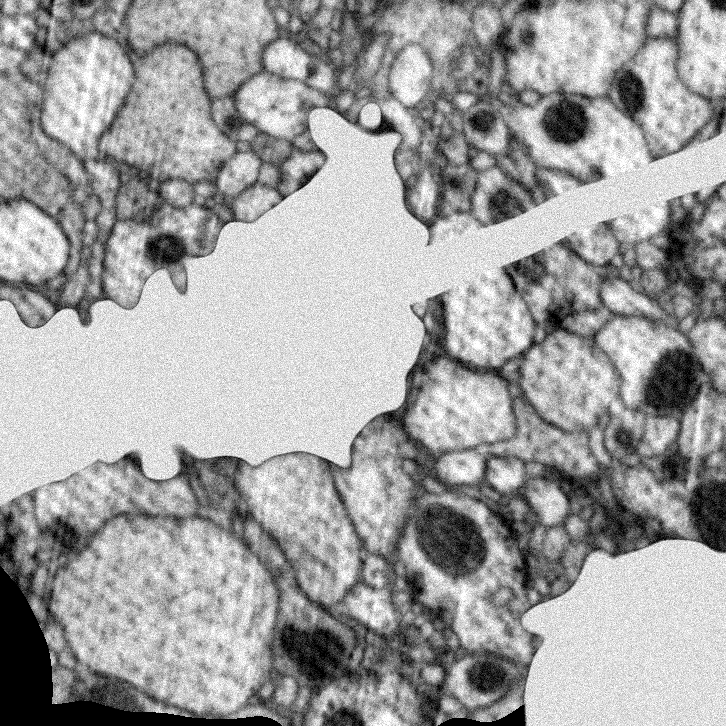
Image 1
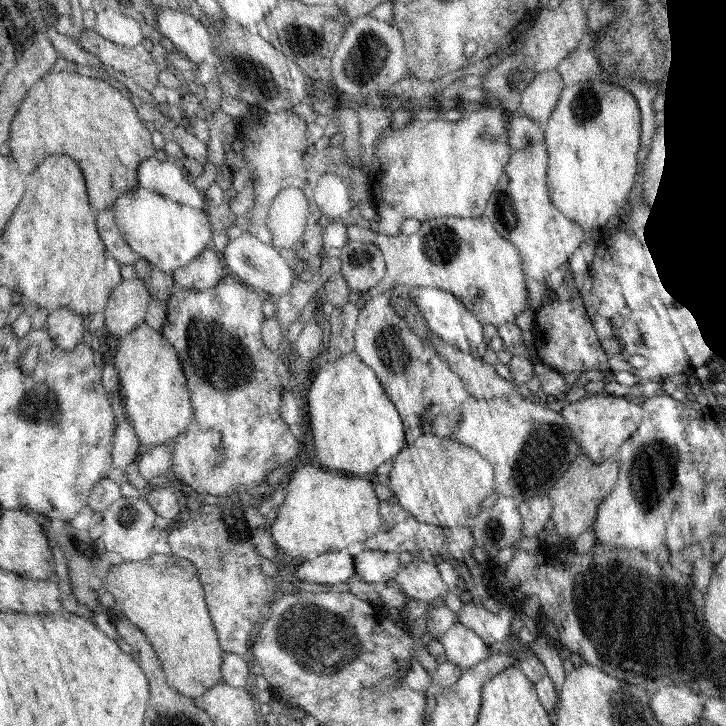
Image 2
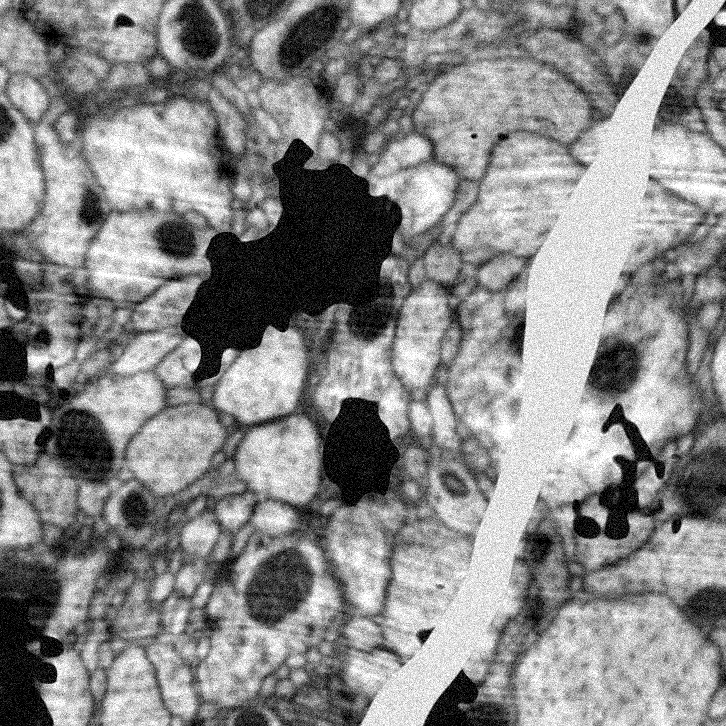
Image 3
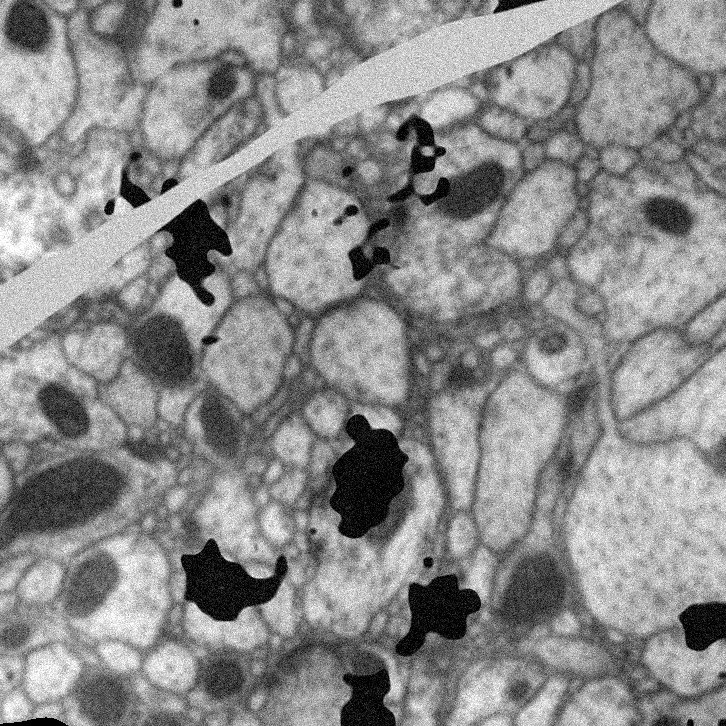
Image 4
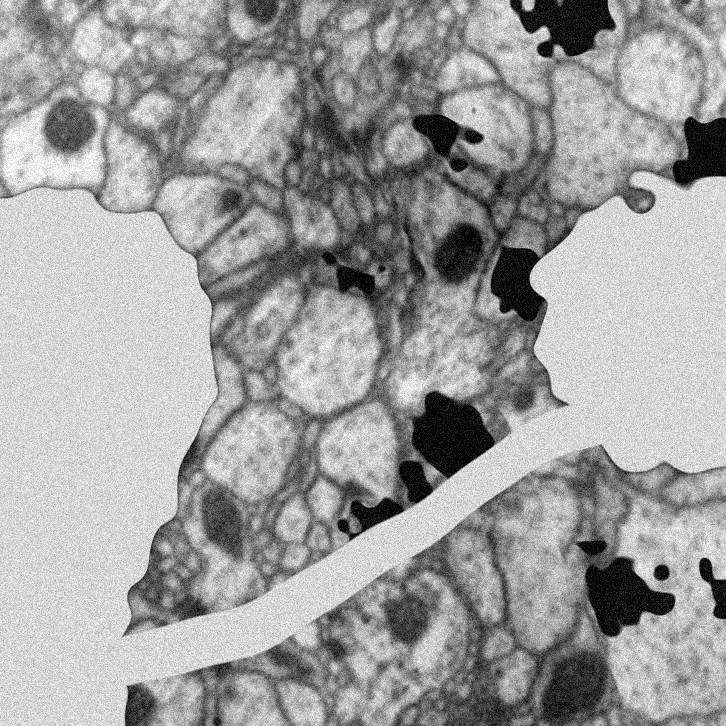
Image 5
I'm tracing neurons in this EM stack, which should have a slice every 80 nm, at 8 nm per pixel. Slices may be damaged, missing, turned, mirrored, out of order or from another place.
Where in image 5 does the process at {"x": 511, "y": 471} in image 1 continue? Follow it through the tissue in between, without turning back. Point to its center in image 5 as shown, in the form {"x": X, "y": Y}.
{"x": 325, "y": 499}

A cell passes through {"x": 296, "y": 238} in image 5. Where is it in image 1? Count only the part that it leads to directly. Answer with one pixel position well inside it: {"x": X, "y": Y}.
{"x": 482, "y": 127}

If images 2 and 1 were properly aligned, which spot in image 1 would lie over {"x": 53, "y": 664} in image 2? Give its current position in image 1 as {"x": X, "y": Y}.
{"x": 171, "y": 571}

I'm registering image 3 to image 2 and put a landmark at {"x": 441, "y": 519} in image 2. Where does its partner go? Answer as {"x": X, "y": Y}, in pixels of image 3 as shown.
{"x": 173, "y": 481}

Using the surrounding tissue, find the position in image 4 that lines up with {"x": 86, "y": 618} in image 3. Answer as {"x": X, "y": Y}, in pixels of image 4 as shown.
{"x": 161, "y": 514}

